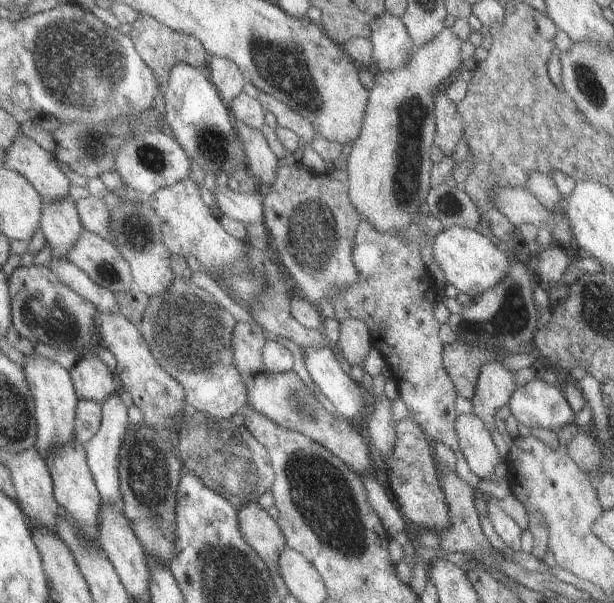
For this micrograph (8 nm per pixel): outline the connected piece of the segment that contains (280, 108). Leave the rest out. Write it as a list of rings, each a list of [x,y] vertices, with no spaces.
[[[259,93],[257,101],[261,103],[261,107],[263,107],[265,111],[269,111],[271,115],[275,115],[277,125],[281,125],[283,129],[293,131],[293,133],[295,133],[299,139],[303,139],[305,143],[311,143],[313,135],[317,135],[315,127],[313,127],[305,117],[301,117],[297,111],[293,111],[291,107],[287,107],[283,101],[277,101],[277,99],[273,99],[273,97],[265,95],[265,93]]]

